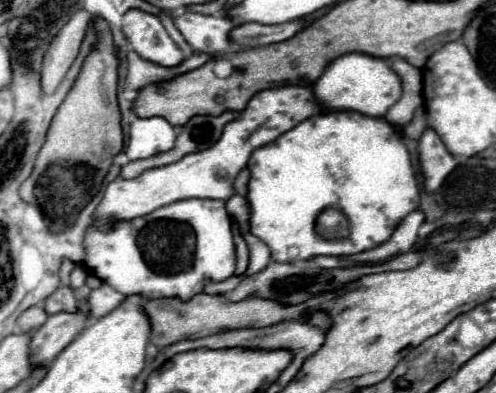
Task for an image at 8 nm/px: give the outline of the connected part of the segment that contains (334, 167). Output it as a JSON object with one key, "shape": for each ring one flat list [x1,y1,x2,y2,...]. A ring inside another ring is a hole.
{"shape":[[325,112,315,114,287,134,279,136,271,146,263,146,251,154,251,180,247,200,251,204,251,234,267,242,273,260,289,262,289,248,297,248,297,258,309,256,349,256,379,246,391,236,391,226,419,206,417,180,411,168,409,152,401,134,383,118,363,116,359,112],[335,208,349,220,349,236,327,240,317,234,315,224,321,210]]}

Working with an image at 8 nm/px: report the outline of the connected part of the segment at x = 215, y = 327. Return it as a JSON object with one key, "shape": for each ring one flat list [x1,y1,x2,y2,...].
{"shape":[[205,292,191,298,191,302,171,302,171,298,163,298,163,302,145,302,143,310,151,322,151,342,159,348,175,344,179,340,217,334,221,330,227,332,235,328,263,328,275,322,283,322,283,318,295,318,295,314,299,314,299,306,283,306,263,298,227,302,223,296,209,296]]}

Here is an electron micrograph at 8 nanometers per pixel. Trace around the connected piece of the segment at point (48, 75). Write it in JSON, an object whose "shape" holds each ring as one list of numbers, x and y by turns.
{"shape":[[79,10,77,14,71,16,71,20,55,34,51,40,49,50,45,52,43,58,43,68,41,68,41,90,43,94,53,94,55,88,61,84,65,78,67,70,71,68,73,60,79,54,79,46,83,42,85,30,91,24,91,14,85,10]]}

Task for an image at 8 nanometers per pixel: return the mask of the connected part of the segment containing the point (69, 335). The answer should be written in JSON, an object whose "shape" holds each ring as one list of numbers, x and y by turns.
{"shape":[[79,304,77,314,51,314,47,322,33,332,29,342,31,368,49,368,55,356,85,328,89,314,85,304]]}

